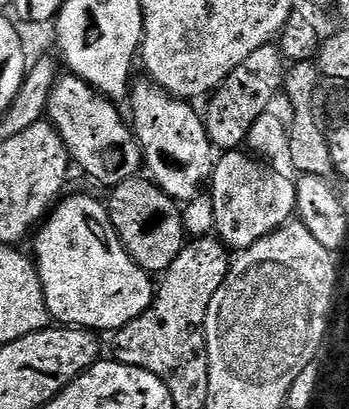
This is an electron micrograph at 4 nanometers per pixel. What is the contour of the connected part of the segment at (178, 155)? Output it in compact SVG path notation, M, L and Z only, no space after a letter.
M145 77L132 84L127 103L133 106L131 126L141 147L144 170L149 170L148 178L173 200L195 198L197 190L210 182L215 162L215 148L209 140L202 112L198 108L196 111L192 102L176 99Z

